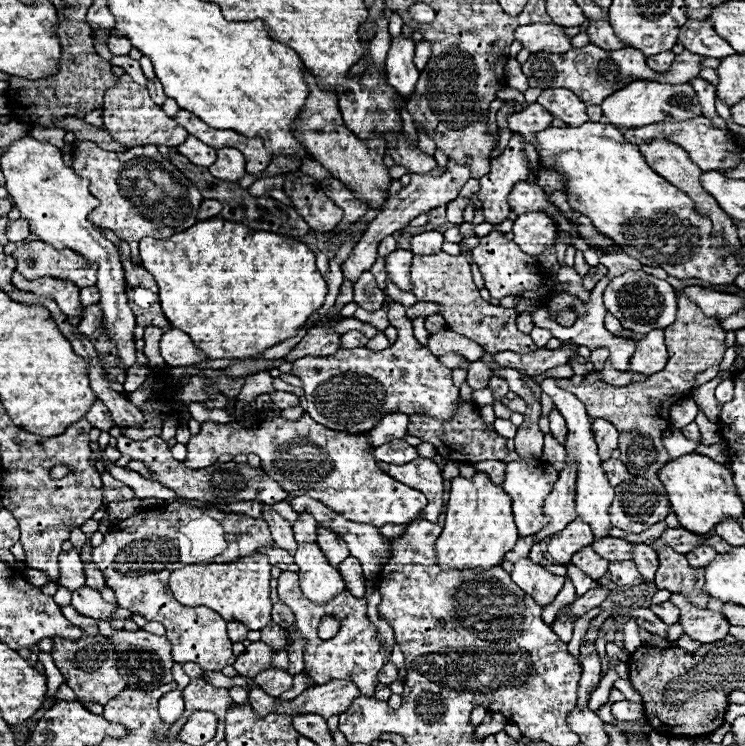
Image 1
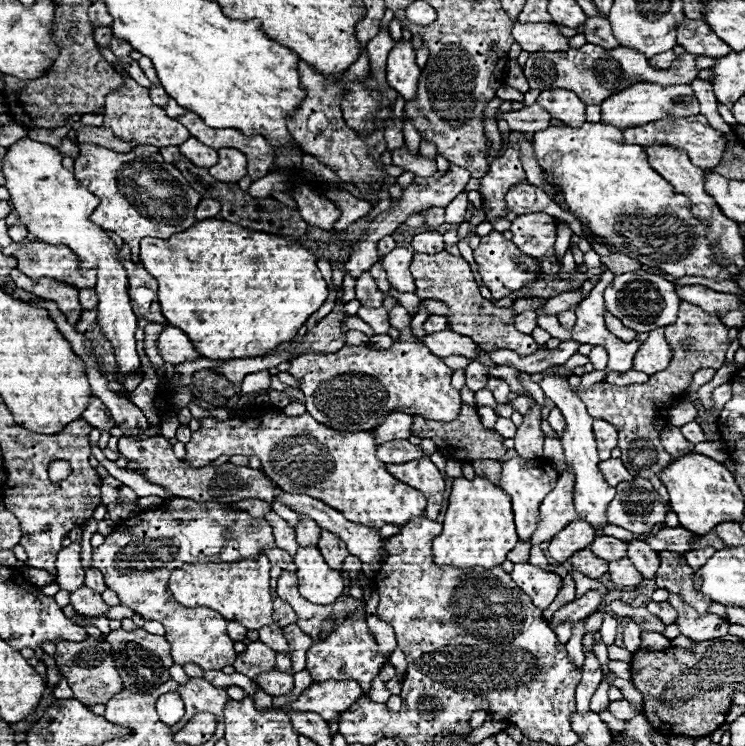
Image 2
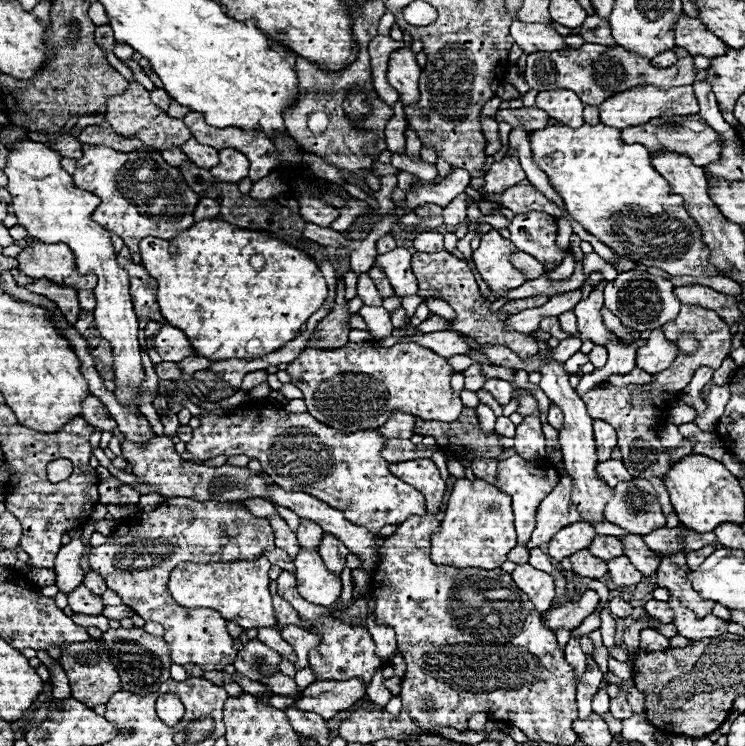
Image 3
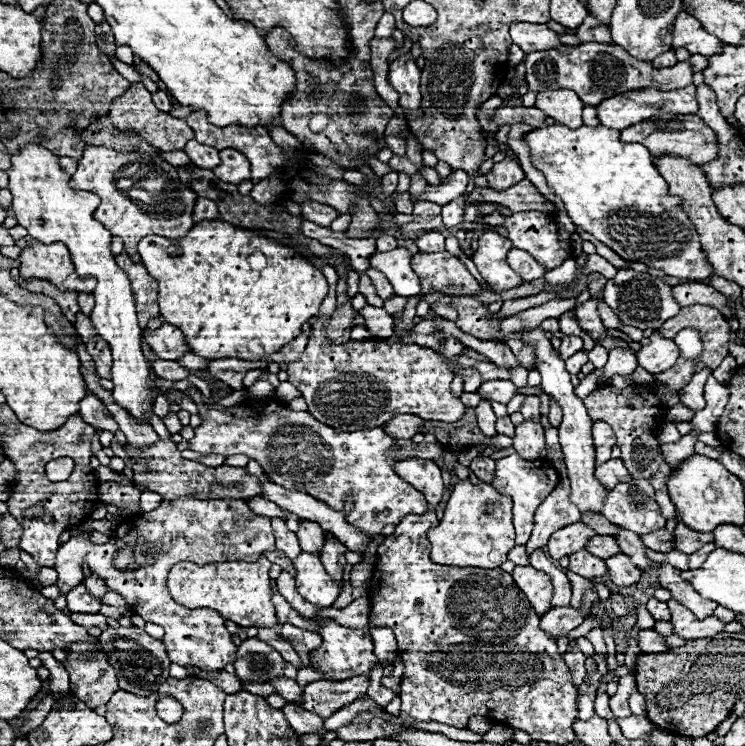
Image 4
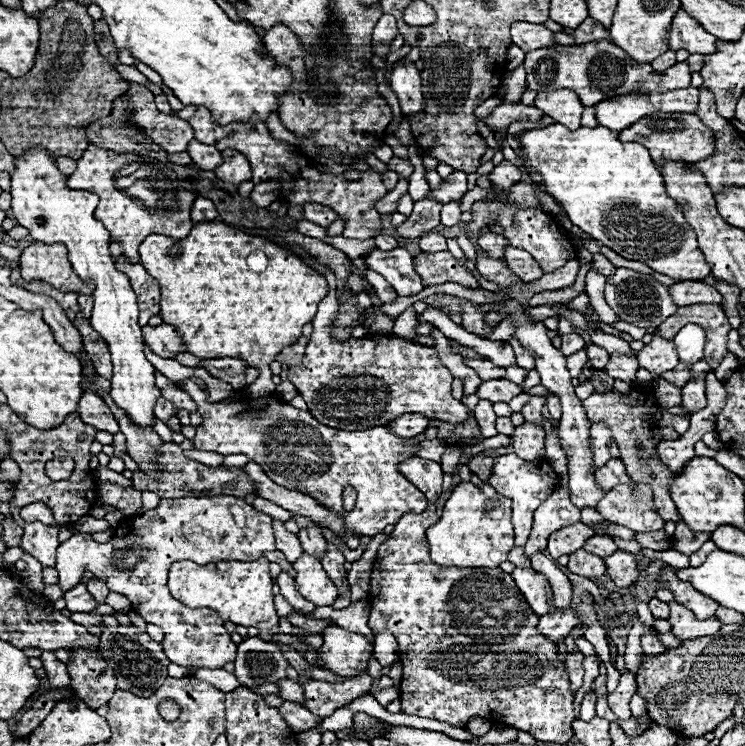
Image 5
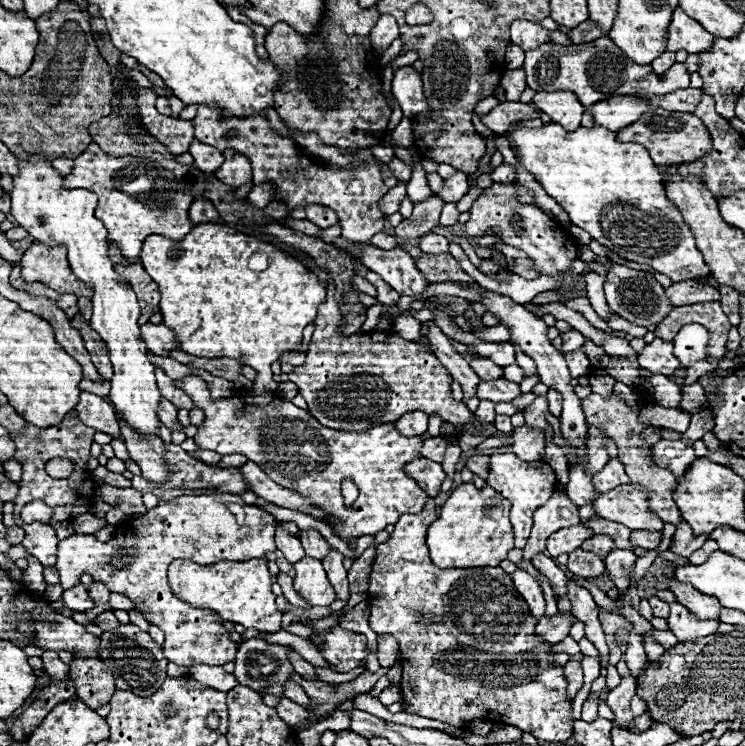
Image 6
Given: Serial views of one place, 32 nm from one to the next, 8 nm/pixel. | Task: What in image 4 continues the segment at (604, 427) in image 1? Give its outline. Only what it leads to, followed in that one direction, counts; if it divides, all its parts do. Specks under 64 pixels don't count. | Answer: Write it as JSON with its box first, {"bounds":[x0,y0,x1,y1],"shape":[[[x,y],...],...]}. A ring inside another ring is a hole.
{"bounds":[592,422,616,464],"shape":[[[594,422],[592,438],[594,438],[594,450],[596,450],[596,464],[608,462],[610,450],[616,444],[616,438],[612,436],[612,428],[604,422]]]}

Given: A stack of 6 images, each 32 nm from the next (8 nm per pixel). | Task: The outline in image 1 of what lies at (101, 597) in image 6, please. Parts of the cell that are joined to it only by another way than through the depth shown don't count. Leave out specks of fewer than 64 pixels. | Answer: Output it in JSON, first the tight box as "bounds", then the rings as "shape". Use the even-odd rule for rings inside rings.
{"bounds":[84,564,106,592],"shape":[[[86,564],[84,570],[86,570],[86,586],[90,586],[90,588],[100,592],[106,586],[104,578],[102,578],[102,572],[94,564]]]}

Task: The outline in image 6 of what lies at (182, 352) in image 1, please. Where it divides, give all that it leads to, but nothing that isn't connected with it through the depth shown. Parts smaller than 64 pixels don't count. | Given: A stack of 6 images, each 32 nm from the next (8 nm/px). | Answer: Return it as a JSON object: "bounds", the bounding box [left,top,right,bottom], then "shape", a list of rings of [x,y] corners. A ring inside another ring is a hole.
{"bounds":[140,322,180,356],"shape":[[[146,322],[140,326],[140,336],[142,340],[146,342],[148,350],[152,354],[158,354],[158,356],[168,356],[170,350],[174,348],[180,348],[176,344],[176,338],[174,338],[174,332],[170,328],[166,328],[164,324],[152,324],[152,322]]]}

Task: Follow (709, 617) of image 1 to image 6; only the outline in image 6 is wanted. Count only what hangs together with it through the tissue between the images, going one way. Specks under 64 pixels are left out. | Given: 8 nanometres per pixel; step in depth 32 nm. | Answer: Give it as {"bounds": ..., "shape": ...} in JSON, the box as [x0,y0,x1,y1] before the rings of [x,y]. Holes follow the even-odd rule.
{"bounds":[666,602,720,642],"shape":[[[678,602],[670,604],[670,616],[666,620],[668,620],[668,628],[674,632],[678,642],[694,642],[698,638],[710,636],[716,632],[720,624],[718,620],[700,620],[692,616],[692,612],[688,612]]]}

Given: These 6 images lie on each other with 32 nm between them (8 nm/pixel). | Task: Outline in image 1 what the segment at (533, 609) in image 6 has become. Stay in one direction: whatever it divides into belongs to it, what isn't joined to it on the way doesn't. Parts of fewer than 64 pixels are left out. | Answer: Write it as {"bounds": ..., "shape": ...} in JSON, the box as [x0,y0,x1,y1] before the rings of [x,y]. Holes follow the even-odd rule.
{"bounds":[510,558,566,608],"shape":[[[530,558],[516,562],[510,576],[542,608],[546,608],[554,600],[554,596],[560,592],[566,579],[565,576],[556,576],[548,572],[538,564],[532,564]]]}

